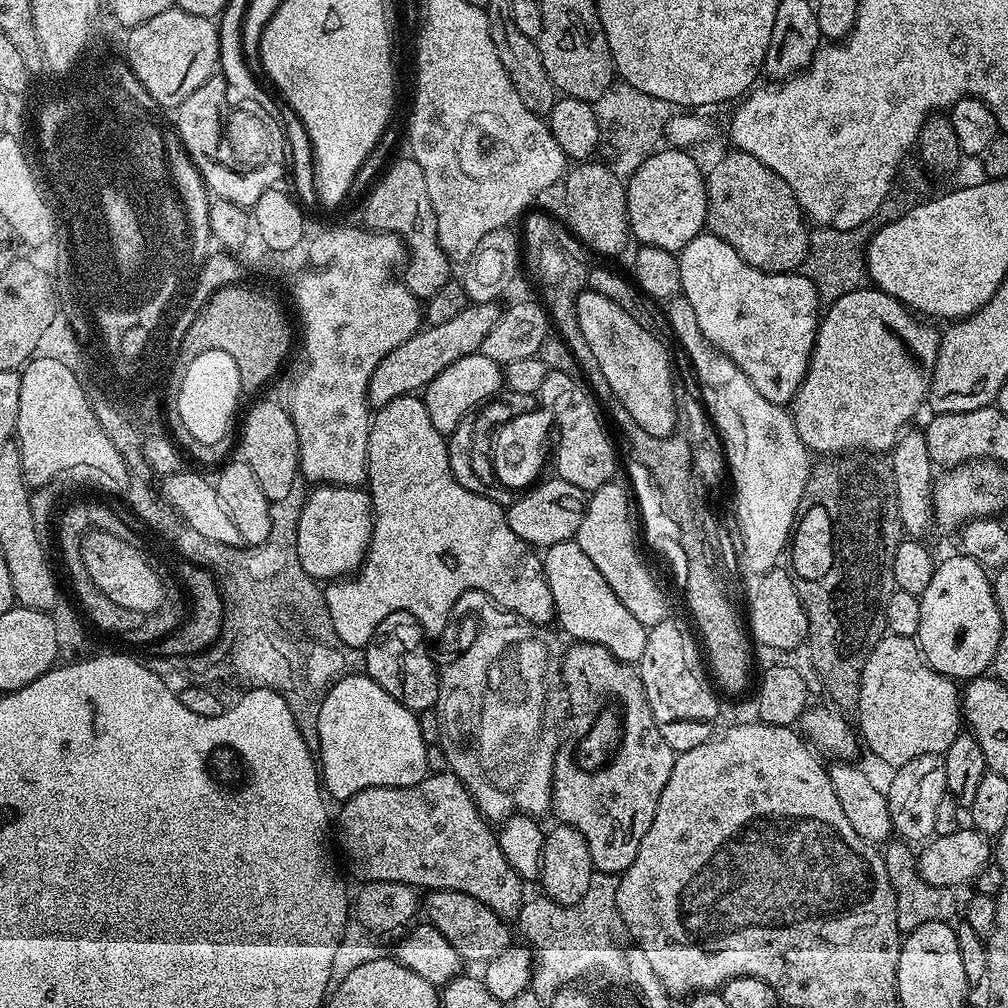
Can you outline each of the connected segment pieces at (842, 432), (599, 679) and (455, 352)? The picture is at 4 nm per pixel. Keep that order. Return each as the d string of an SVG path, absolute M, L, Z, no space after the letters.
M861 286L829 303L817 325L807 372L790 405L805 448L820 456L838 456L849 452L884 454L895 447L906 424L927 399L940 348L941 333L919 322L924 323L875 286Z
M576 642L565 651L562 661L562 683L566 689L566 708L570 719L566 724L559 748L556 749L556 760L552 763L552 783L550 785L550 808L556 811L556 820L562 824L569 824L582 838L586 838L586 846L590 850L593 869L597 872L622 874L634 862L638 854L638 846L642 846L642 838L646 838L646 830L650 830L650 822L654 822L654 810L658 810L658 798L662 798L662 790L666 786L666 778L670 778L670 770L674 766L677 753L662 738L658 726L654 722L654 714L650 714L650 702L646 702L646 690L642 686L639 671L633 665L622 662L597 644Z
M470 302L458 314L454 314L454 318L442 322L442 326L428 324L410 338L406 338L402 346L390 350L390 354L386 354L382 362L378 362L368 383L369 409L375 410L386 406L386 402L399 396L419 393L431 380L438 378L438 374L442 374L442 370L446 370L450 362L458 362L458 358L466 358L480 351L482 338L490 334L494 322L498 322L501 311L501 305L496 302L490 304Z

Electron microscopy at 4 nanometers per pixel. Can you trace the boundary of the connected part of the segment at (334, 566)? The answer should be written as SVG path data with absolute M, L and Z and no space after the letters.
M321 484L311 489L313 492L304 500L304 505L300 508L300 516L295 517L296 529L298 530L298 562L302 562L302 570L310 574L317 582L331 582L341 578L347 578L359 569L364 563L364 556L368 553L368 543L372 537L372 498L363 487L357 486L348 488L344 484Z

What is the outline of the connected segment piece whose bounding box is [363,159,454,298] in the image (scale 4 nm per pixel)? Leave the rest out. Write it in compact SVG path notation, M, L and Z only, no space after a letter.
M393 159L389 167L383 169L383 173L387 180L367 193L369 196L364 204L363 223L372 230L392 232L404 241L410 259L403 269L405 272L404 276L402 275L402 283L417 298L427 298L434 294L434 290L442 290L442 286L449 283L451 276L448 275L454 268L438 242L436 215L432 209L430 194L426 192L424 171L422 166L418 166L414 161L399 163Z

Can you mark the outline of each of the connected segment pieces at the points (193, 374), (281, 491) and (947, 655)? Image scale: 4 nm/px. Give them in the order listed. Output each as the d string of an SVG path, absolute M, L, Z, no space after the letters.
M206 350L206 354L198 354L198 358L188 364L178 393L178 411L183 425L198 441L214 443L230 432L232 415L235 414L240 399L240 379L234 358L230 358L230 354L225 354L223 350Z
M264 400L254 405L244 420L244 429L238 433L238 448L244 451L242 458L254 470L254 478L258 478L258 486L262 486L269 502L284 500L291 494L300 476L300 447L292 413L283 403Z
M963 554L948 556L937 563L934 578L930 578L930 586L920 596L922 622L918 622L915 639L924 653L924 659L935 672L950 676L957 682L968 682L973 678L985 675L993 667L1000 641L1002 618L998 610L998 602L992 593L992 580L989 573L974 558Z

